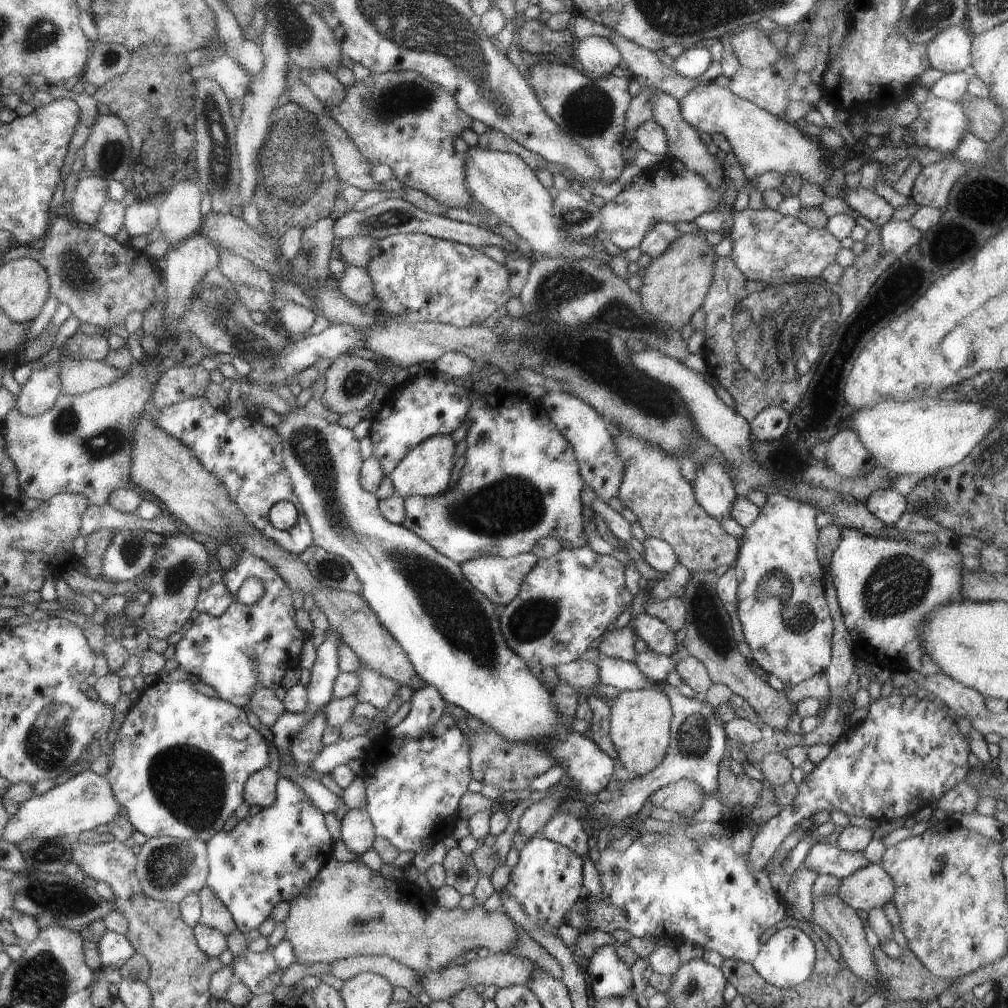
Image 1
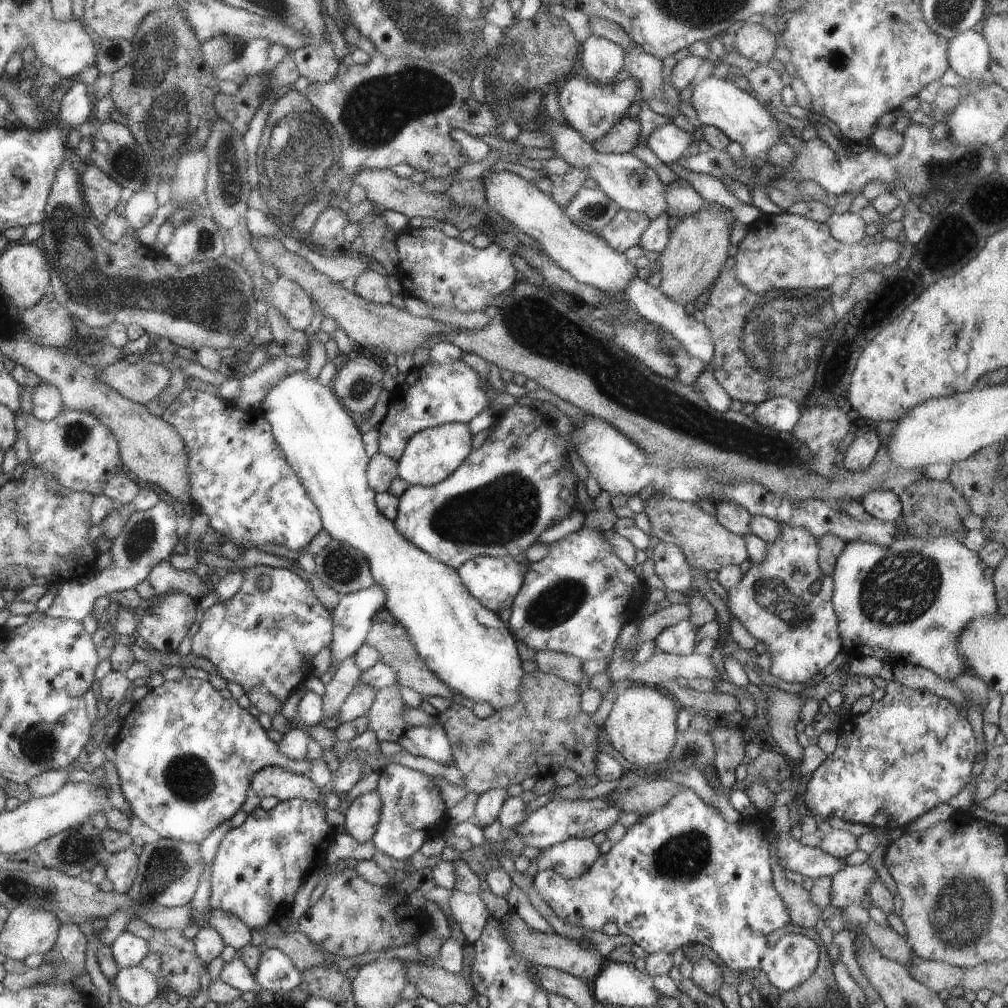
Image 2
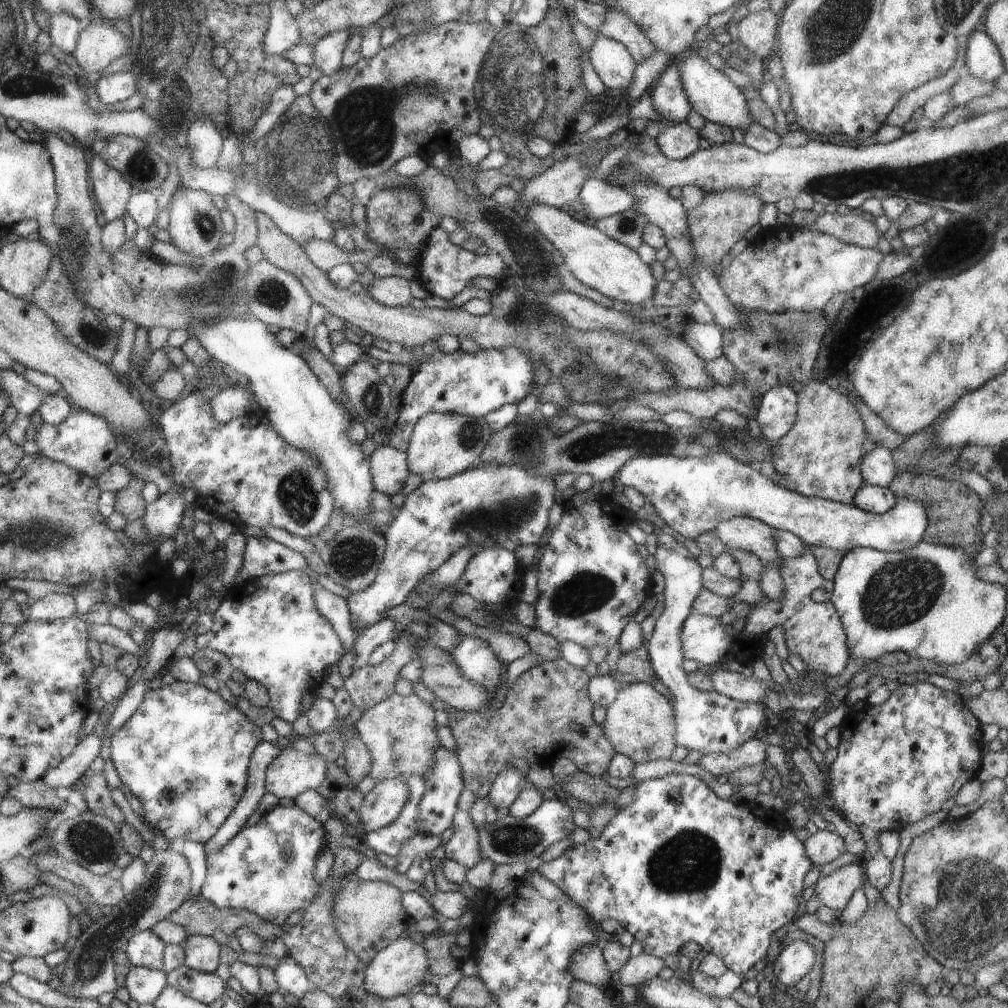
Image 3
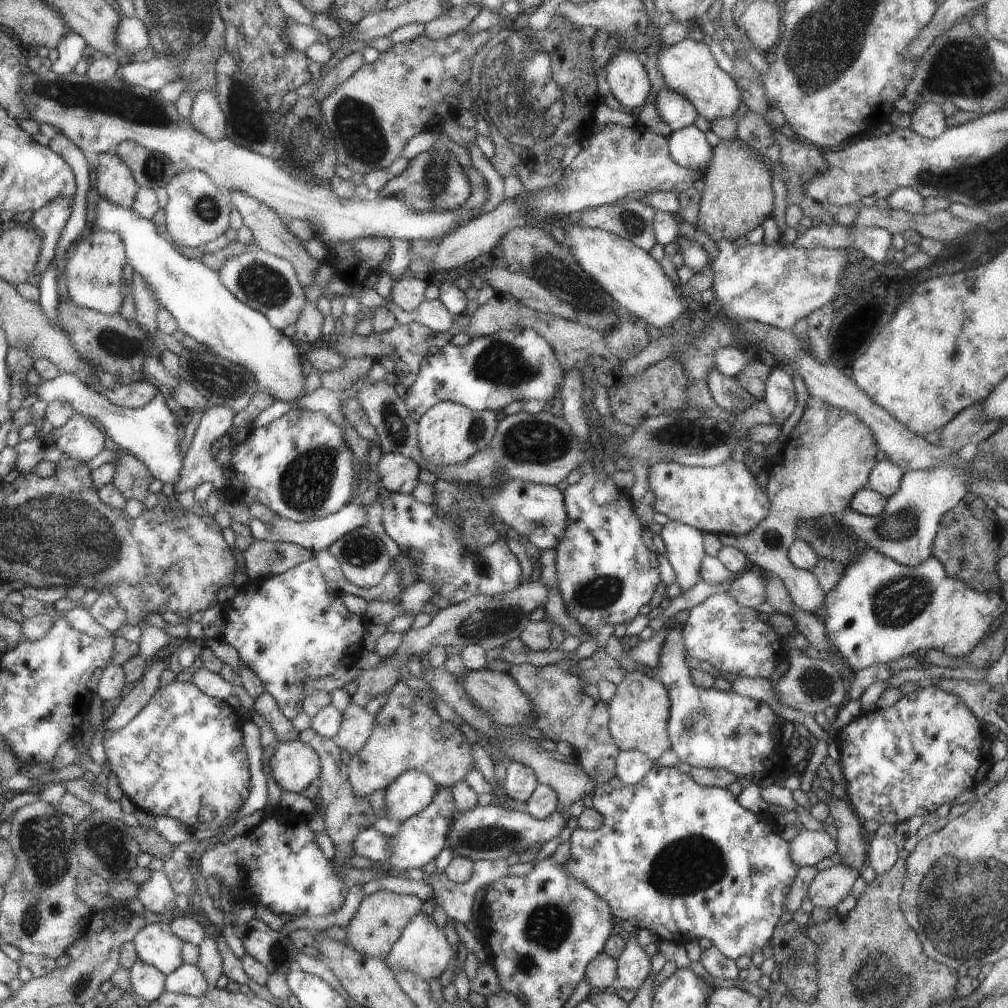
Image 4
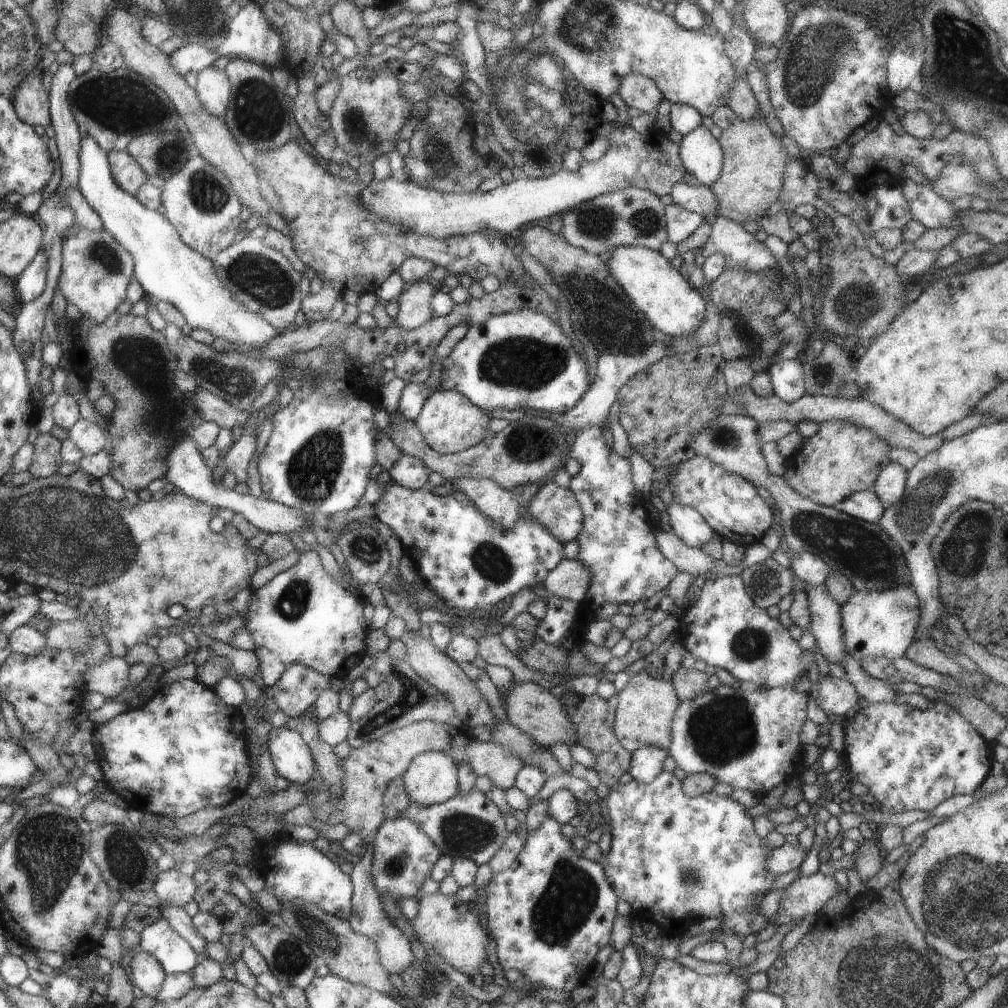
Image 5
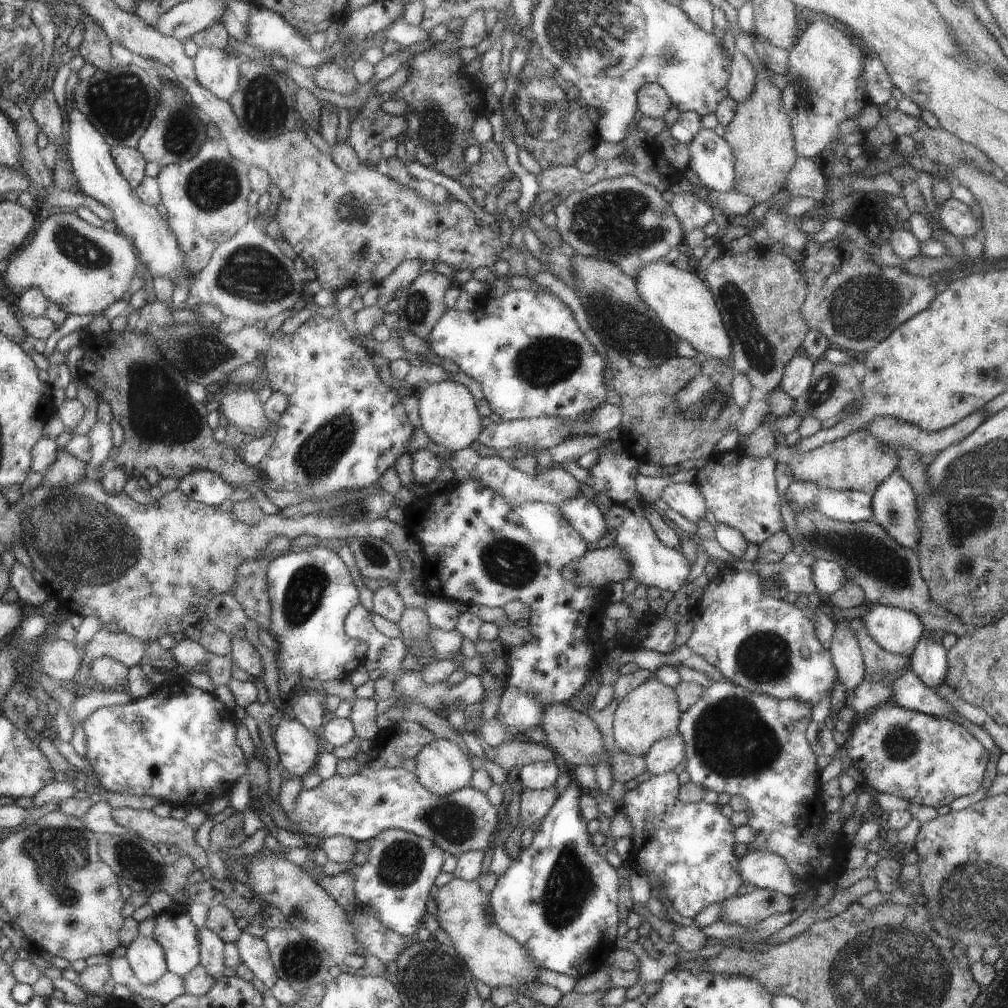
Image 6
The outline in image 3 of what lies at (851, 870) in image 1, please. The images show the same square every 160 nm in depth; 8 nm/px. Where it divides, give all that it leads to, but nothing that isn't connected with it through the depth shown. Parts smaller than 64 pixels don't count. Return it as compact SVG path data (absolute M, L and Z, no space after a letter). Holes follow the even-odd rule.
M668 773L662 778L646 779L636 786L634 798L630 804L618 811L616 816L602 829L598 840L587 841L585 844L572 843L557 859L542 863L536 871L546 880L554 882L566 896L579 905L596 923L600 924L605 918L614 918L628 930L643 946L643 952L653 957L666 958L669 954L677 954L686 942L696 942L702 946L704 953L719 956L727 968L742 975L752 966L761 966L766 959L766 951L770 946L770 938L788 922L794 921L798 912L801 894L804 890L804 876L812 870L814 863L806 854L803 842L779 815L778 818L768 818L768 812L762 808L754 808L748 802L728 802L720 799L702 779L693 775ZM807 940L790 942L772 962L778 982L786 987L797 985L816 970L816 957L815 948Z

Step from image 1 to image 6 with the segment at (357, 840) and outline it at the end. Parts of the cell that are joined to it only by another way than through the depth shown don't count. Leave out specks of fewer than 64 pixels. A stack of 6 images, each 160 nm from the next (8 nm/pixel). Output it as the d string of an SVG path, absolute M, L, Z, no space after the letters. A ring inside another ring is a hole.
M436 738L415 757L420 782L438 796L470 787L475 774L472 758L456 742Z

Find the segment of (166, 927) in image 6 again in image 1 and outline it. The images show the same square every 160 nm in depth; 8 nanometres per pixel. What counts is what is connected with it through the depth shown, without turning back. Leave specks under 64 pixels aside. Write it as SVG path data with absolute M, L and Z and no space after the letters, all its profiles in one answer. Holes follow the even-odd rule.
M107 930L96 944L102 969L120 969L136 953L135 947L129 938L117 932Z

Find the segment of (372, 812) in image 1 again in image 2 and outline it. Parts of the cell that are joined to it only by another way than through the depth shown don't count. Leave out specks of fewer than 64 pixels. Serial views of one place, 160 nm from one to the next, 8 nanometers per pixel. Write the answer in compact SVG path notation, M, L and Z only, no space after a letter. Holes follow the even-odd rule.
M391 763L379 771L378 785L375 790L383 799L382 816L375 836L374 846L396 860L409 859L419 852L431 837L438 837L449 826L442 799L442 790L434 777L398 763Z

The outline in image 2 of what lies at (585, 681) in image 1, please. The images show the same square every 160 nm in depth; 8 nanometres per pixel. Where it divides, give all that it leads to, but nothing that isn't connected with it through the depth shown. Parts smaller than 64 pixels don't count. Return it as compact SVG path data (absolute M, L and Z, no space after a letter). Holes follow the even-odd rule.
M538 651L535 661L538 670L557 676L573 685L579 686L580 680L585 676L582 670L583 661L561 652Z

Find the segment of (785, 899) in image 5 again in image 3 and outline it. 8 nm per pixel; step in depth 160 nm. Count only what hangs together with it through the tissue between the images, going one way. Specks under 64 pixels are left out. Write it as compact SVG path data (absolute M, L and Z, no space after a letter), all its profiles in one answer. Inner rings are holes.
M863 862L851 863L817 880L815 893L821 904L832 910L842 910L854 892L867 883Z

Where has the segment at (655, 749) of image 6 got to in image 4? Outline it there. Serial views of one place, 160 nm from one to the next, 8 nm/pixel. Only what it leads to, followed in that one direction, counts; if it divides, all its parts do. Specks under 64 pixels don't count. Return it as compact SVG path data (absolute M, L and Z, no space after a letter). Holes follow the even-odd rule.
M620 751L615 764L615 775L624 785L640 782L656 763L640 751Z

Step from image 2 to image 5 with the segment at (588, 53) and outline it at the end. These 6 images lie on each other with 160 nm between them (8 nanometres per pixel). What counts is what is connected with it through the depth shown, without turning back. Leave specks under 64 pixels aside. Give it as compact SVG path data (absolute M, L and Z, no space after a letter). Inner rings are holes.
M628 73L620 81L617 93L630 108L638 108L652 117L655 116L656 108L663 99L662 91L657 84L640 73Z

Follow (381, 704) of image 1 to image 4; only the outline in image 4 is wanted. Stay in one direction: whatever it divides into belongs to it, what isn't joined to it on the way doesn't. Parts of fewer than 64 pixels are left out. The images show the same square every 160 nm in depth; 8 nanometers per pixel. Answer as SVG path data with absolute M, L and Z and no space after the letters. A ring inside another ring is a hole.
M398 681L389 692L387 702L375 714L375 725L367 743L348 762L348 784L368 798L378 789L384 790L403 772L424 771L438 785L452 787L462 781L474 766L462 731L453 723L440 719L436 709L416 689Z

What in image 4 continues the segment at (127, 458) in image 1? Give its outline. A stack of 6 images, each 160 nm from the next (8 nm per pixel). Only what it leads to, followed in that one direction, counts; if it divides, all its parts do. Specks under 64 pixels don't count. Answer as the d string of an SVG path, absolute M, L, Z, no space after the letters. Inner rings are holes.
M74 413L66 424L53 429L49 442L76 460L92 460L106 446L104 432L82 413Z

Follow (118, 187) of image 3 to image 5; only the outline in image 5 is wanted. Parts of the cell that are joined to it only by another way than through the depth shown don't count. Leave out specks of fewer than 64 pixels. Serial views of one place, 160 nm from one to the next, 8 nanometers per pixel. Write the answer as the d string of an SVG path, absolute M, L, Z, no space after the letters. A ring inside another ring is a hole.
M125 150L111 151L108 160L112 166L112 176L128 194L136 196L143 184L148 182L148 176L140 162Z

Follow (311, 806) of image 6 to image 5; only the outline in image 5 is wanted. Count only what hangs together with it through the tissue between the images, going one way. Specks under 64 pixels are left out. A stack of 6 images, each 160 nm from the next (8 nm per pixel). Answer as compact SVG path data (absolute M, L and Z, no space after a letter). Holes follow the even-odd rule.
M476 788L469 793L457 792L446 802L432 806L420 805L410 802L409 807L400 816L415 820L427 835L440 848L441 854L452 859L465 858L473 860L476 864L488 864L490 859L498 852L512 832L511 826L518 826L519 820L510 822L492 801Z

